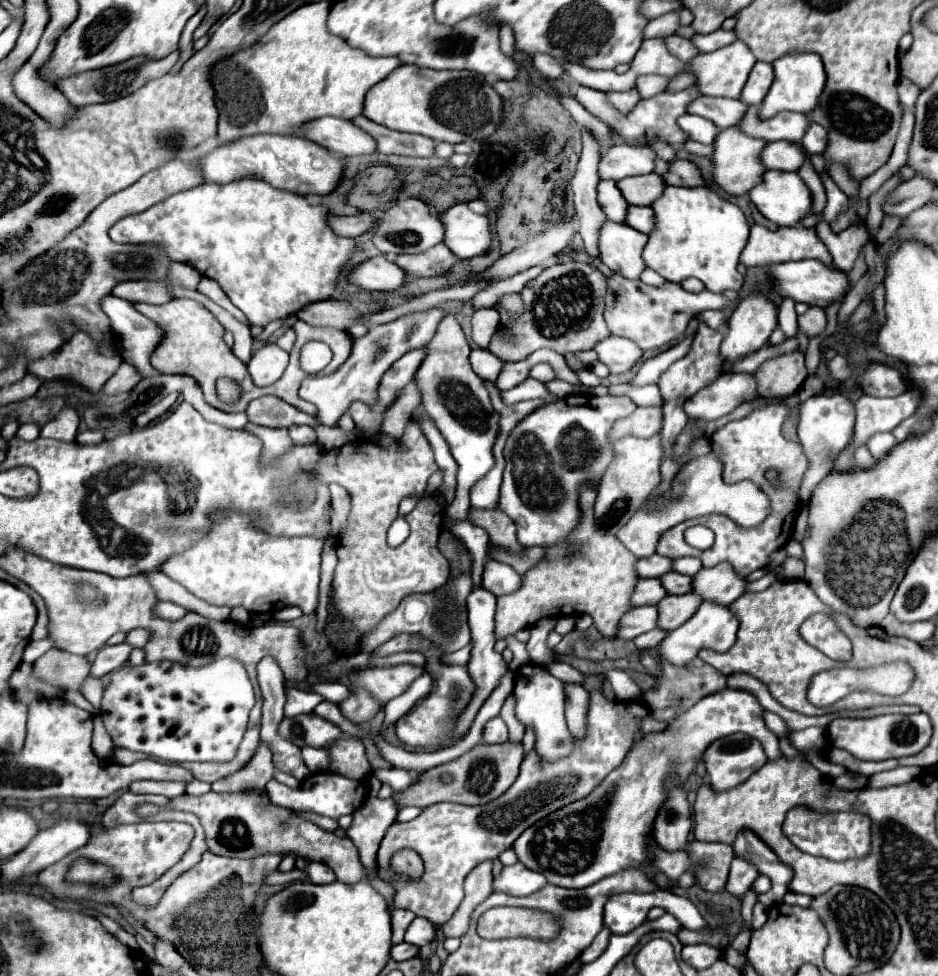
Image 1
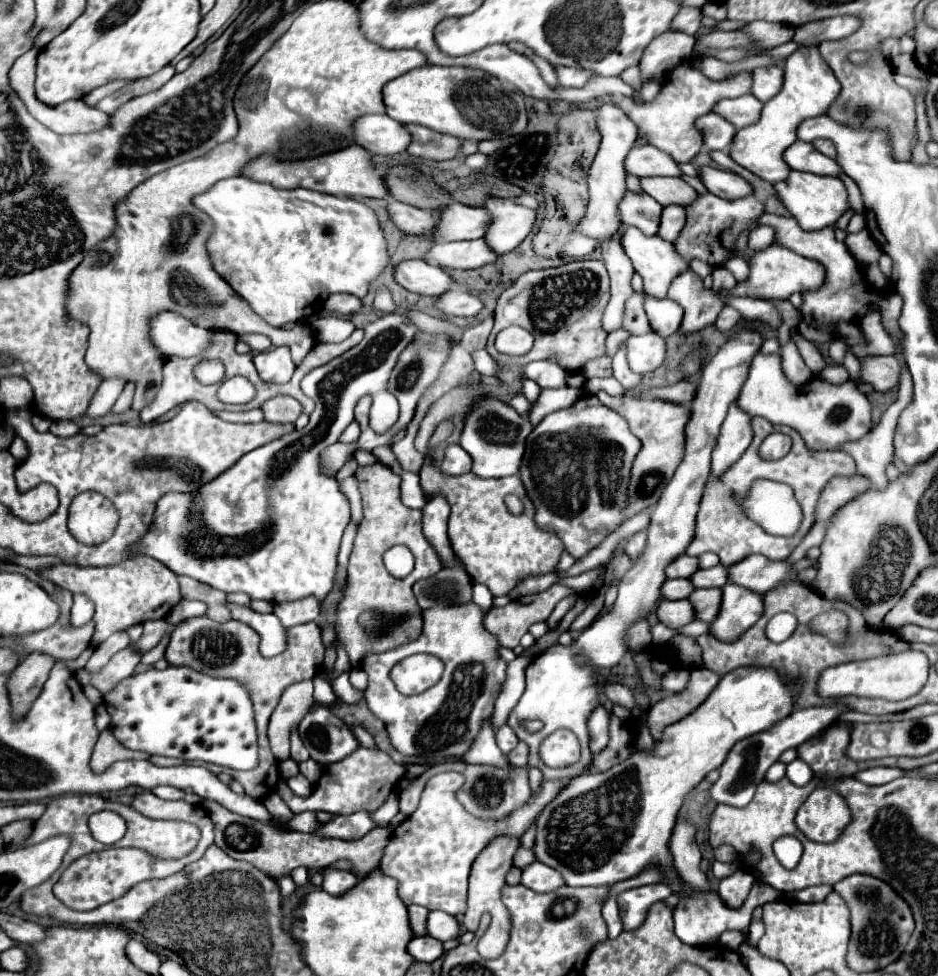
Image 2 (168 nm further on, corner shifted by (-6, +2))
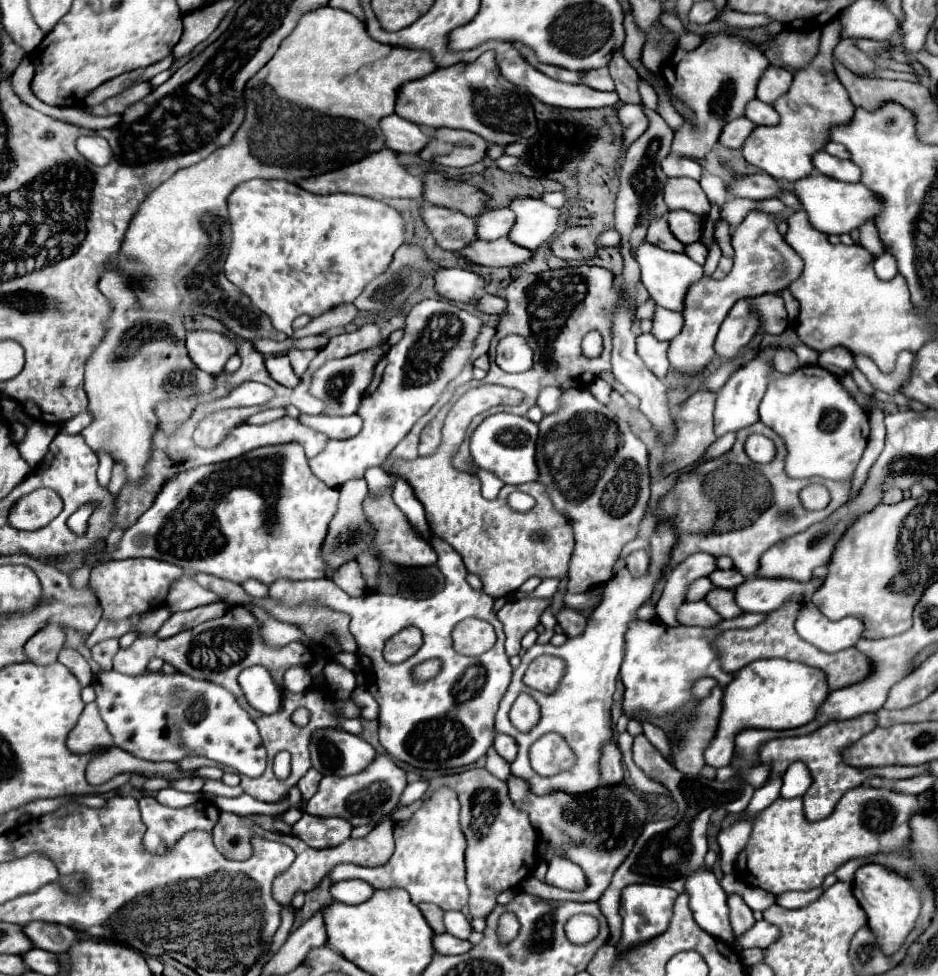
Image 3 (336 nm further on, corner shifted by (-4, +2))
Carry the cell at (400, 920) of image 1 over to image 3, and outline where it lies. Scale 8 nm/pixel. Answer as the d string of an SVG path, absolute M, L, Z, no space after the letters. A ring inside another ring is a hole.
M421 903L419 905L423 917L429 921L429 925L437 931L437 933L445 933L445 925L443 925L443 909L437 907L437 905L431 905L431 903Z

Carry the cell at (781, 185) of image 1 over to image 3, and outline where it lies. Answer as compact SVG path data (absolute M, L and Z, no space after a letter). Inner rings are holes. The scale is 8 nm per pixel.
M813 173L813 175L793 183L791 189L799 197L803 209L807 211L811 225L827 235L851 233L881 213L881 201L863 183L841 183L841 181L835 181L821 173Z

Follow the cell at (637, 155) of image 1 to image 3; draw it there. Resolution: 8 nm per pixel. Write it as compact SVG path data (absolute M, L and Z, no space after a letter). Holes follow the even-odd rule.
M669 155L665 159L665 163L661 163L665 175L669 177L691 177L691 179L699 179L703 167L689 157L679 157L679 155Z

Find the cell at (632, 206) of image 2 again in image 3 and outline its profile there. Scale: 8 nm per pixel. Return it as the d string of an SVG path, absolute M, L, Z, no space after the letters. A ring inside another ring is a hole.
M657 219L657 223L651 223L651 225L649 225L649 231L647 231L647 243L651 243L651 245L659 245L659 247L665 249L665 251L685 253L683 243L677 241L677 239L671 235L671 231L669 231L665 219Z

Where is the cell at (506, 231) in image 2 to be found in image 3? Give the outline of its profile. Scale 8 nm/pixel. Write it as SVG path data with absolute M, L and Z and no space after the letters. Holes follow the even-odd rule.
M519 197L511 203L511 211L517 215L517 223L509 233L513 243L535 251L549 243L553 233L559 229L559 209L545 205L541 199Z

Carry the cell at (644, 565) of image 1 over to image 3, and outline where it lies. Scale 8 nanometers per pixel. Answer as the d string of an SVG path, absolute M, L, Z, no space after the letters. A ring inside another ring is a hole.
M693 553L669 571L661 599L657 601L657 617L669 625L677 625L677 609L685 603L687 587L717 569L717 559L709 553Z

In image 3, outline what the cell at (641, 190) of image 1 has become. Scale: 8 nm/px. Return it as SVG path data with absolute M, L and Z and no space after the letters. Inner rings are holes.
M669 179L665 185L665 203L671 211L685 209L699 217L709 215L709 199L695 179Z

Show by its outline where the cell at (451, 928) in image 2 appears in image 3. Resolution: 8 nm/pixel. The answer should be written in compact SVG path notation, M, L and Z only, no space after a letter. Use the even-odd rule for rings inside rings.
M447 911L445 913L445 927L447 927L447 933L451 933L459 939L467 939L473 933L471 921L461 911Z

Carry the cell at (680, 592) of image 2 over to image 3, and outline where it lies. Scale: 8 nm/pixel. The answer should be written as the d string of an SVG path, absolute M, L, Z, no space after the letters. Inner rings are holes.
M703 577L703 579L699 579L697 583L693 583L693 585L689 587L689 591L687 591L687 601L705 599L705 595L707 595L711 589L713 589L713 583L711 583L707 577Z

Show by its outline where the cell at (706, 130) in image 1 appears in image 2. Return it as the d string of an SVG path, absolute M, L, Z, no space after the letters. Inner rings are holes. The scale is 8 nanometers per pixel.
M707 113L703 117L699 117L695 121L695 127L703 133L703 141L705 147L713 149L727 149L733 135L735 135L735 127L731 123L727 123L723 117L715 115L715 113Z

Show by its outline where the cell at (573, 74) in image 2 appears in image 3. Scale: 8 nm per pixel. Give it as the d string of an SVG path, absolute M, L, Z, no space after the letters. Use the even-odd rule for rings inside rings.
M609 67L589 71L583 83L593 87L593 89L599 89L599 91L613 91L615 89L615 83L613 83L613 79L609 75Z

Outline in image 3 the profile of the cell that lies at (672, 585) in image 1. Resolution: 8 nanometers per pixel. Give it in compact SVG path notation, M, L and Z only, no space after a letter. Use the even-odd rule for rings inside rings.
M717 569L713 575L709 575L709 579L713 581L715 587L721 587L721 589L735 589L745 581L745 577L737 569L729 569L729 571Z

